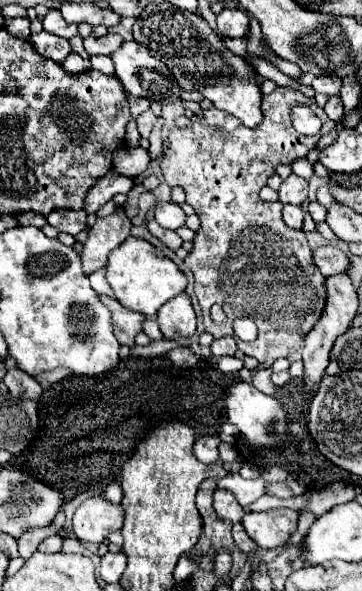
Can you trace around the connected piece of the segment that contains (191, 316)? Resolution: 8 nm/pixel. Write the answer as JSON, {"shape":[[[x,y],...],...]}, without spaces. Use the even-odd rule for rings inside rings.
{"shape":[[[180,293],[172,303],[164,303],[156,321],[164,339],[188,339],[196,333],[196,313],[186,293]]]}

